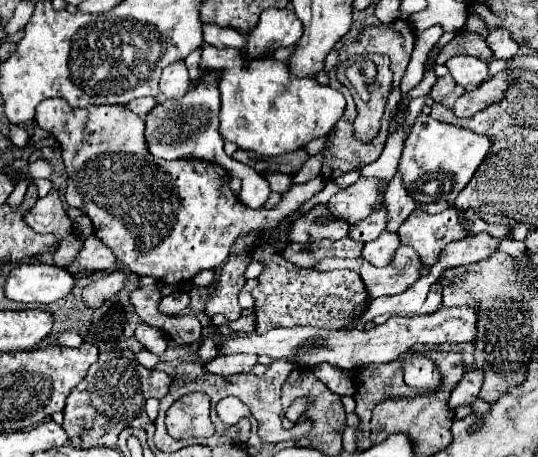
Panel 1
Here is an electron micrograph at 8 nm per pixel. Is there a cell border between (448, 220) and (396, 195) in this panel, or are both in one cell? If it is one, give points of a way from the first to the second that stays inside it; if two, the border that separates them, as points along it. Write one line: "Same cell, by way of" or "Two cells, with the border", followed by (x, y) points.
Two cells, with the border (397, 232), (398, 228), (400, 228), (400, 226), (402, 226), (402, 224), (412, 215), (412, 212), (414, 212), (414, 210), (418, 208)

